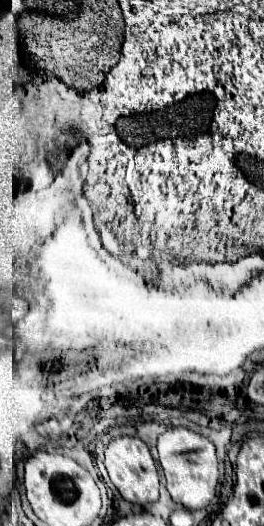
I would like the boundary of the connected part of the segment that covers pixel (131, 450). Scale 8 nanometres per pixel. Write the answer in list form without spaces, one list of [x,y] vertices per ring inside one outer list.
[[[117,437],[105,449],[105,467],[109,471],[111,483],[117,487],[121,497],[129,503],[147,505],[159,499],[159,475],[155,461],[147,449],[147,445],[137,437]]]

